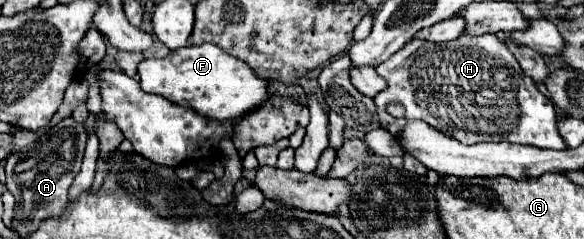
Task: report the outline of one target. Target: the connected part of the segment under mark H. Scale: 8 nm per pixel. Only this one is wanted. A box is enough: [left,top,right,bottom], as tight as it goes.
[374,35,566,149]

